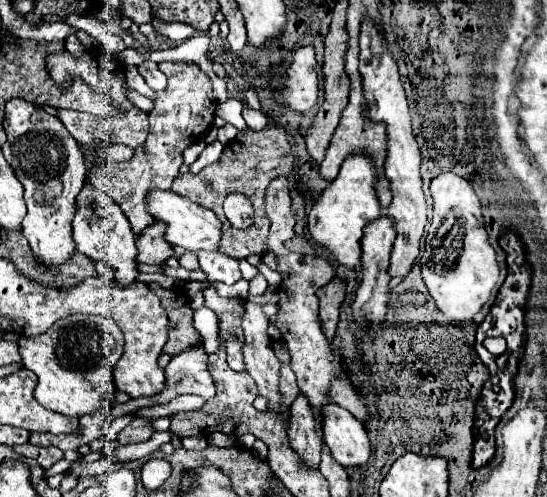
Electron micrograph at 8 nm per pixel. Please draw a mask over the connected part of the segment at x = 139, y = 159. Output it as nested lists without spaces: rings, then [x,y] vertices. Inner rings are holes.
[[[160,63],[160,71],[168,77],[168,87],[164,91],[156,91],[154,109],[148,113],[150,119],[150,135],[146,143],[134,151],[134,157],[126,163],[106,163],[106,165],[94,165],[88,171],[88,183],[94,185],[94,189],[110,195],[120,209],[124,211],[126,219],[132,225],[132,231],[138,235],[144,227],[154,223],[154,217],[148,213],[148,193],[156,189],[170,191],[174,177],[180,171],[180,165],[184,163],[182,151],[196,143],[214,121],[216,101],[212,97],[212,85],[210,79],[194,65],[182,65],[182,63]]]

